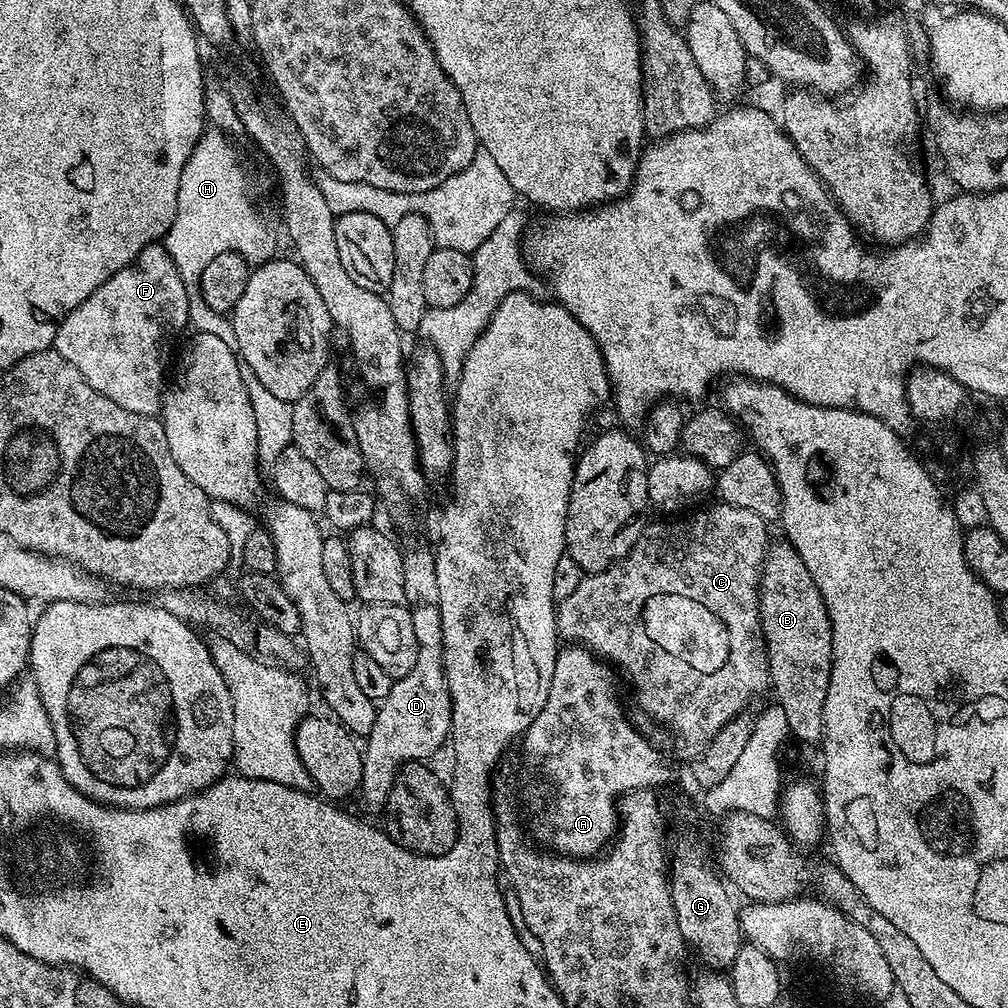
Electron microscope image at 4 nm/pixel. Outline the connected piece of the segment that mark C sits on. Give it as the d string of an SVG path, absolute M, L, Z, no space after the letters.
M716 502L713 508L706 507L701 507L683 518L669 519L672 520L669 524L645 523L638 542L634 542L634 546L620 561L611 564L604 572L589 572L580 578L577 588L572 590L569 597L559 601L556 610L556 630L561 641L572 646L583 645L601 660L615 665L622 676L624 671L625 678L632 683L632 692L636 695L636 708L640 711L631 713L630 716L636 729L661 752L688 762L695 761L710 746L714 736L734 717L741 715L747 709L744 707L755 696L762 695L770 688L768 651L760 621L760 570L764 567L764 557L767 556L770 547L769 521L754 514L754 510L746 510L742 506Z

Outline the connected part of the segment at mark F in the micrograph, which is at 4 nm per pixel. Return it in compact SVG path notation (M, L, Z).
M163 243L146 246L138 258L102 282L82 306L64 316L56 331L56 352L98 394L118 402L122 410L156 416L166 387L172 343L188 324L188 292L189 285L178 274L178 266L174 266L174 258L170 258Z

